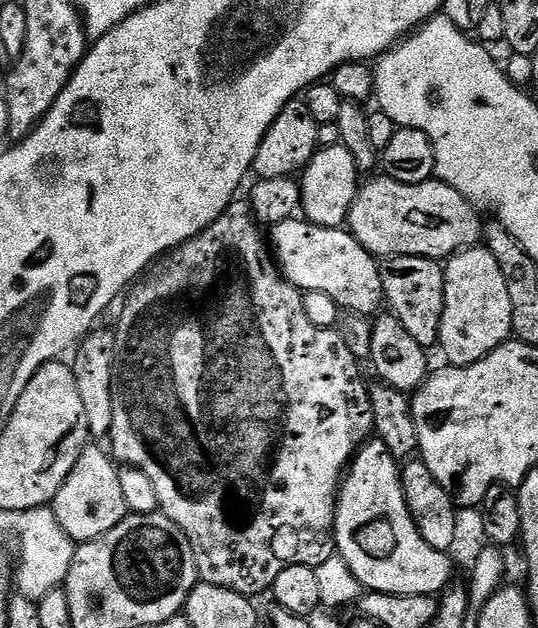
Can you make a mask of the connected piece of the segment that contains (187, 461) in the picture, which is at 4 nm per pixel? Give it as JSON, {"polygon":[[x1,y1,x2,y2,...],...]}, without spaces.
{"polygon":[[242,198,235,199,226,207,224,214,220,214,220,218,216,218,216,222,209,224,200,235,161,257,140,282,129,289,125,300,126,305,116,327,112,430,108,448,115,461,148,474,148,482,152,482,156,489,162,515,172,518,172,522,184,530,192,546,199,581,224,586,241,596,258,598,261,592,269,593,273,589,280,570,288,570,288,566,297,564,318,568,320,562,328,562,328,558,336,555,338,546,334,523,344,473,358,449,371,439,375,431,370,389,367,382,362,381,363,365,354,357,352,350,348,350,337,327,317,328,308,319,303,292,278,271,267,237,254,219,249,203]]}

